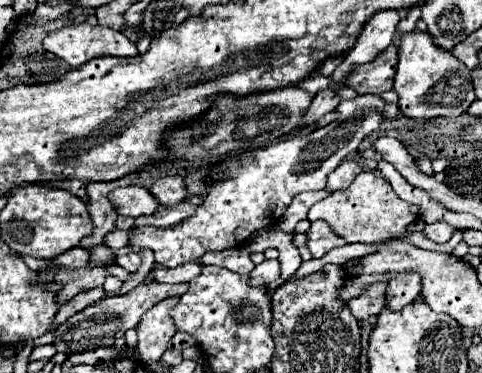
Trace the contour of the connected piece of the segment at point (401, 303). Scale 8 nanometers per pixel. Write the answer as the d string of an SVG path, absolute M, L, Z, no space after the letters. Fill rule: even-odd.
M405 272L403 276L395 276L385 290L385 304L393 312L403 310L419 296L421 290L419 286L421 286L421 278L415 272Z

